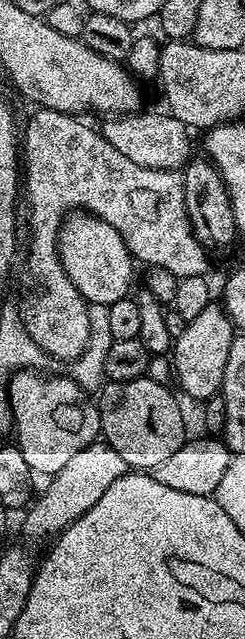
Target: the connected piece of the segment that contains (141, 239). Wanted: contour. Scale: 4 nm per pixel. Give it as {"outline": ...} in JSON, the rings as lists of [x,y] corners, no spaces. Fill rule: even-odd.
{"outline":[[[42,108],[36,111],[27,126],[25,122],[25,133],[21,138],[21,152],[25,157],[25,202],[31,205],[31,243],[28,246],[26,243],[25,254],[27,250],[27,274],[35,285],[35,291],[21,306],[21,317],[28,338],[39,345],[48,359],[60,358],[64,364],[70,364],[85,352],[91,329],[87,319],[89,303],[68,280],[57,253],[59,230],[68,215],[86,211],[111,224],[120,233],[136,263],[169,268],[169,272],[180,279],[206,275],[209,251],[191,230],[191,221],[185,212],[183,175],[180,171],[141,168],[141,164],[133,164],[133,160],[117,152],[117,148],[113,148],[113,144],[109,144],[96,127],[94,130],[86,126],[82,117]]]}

